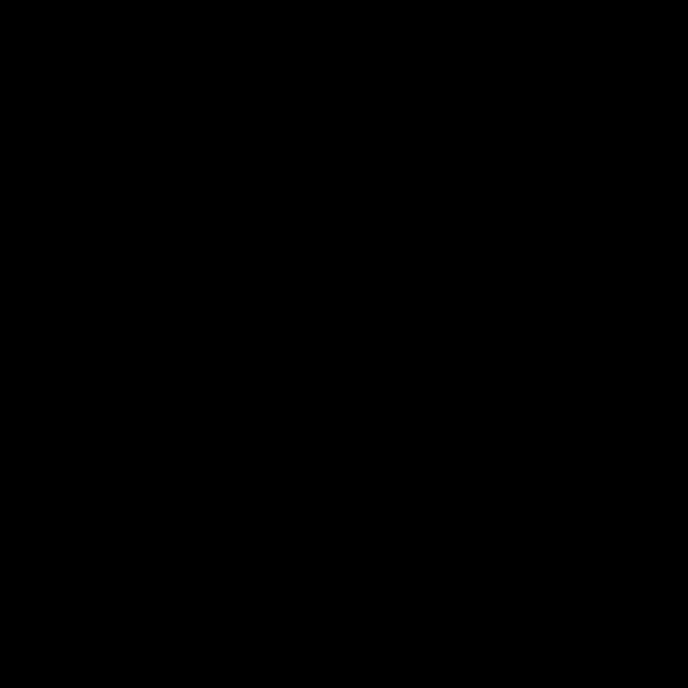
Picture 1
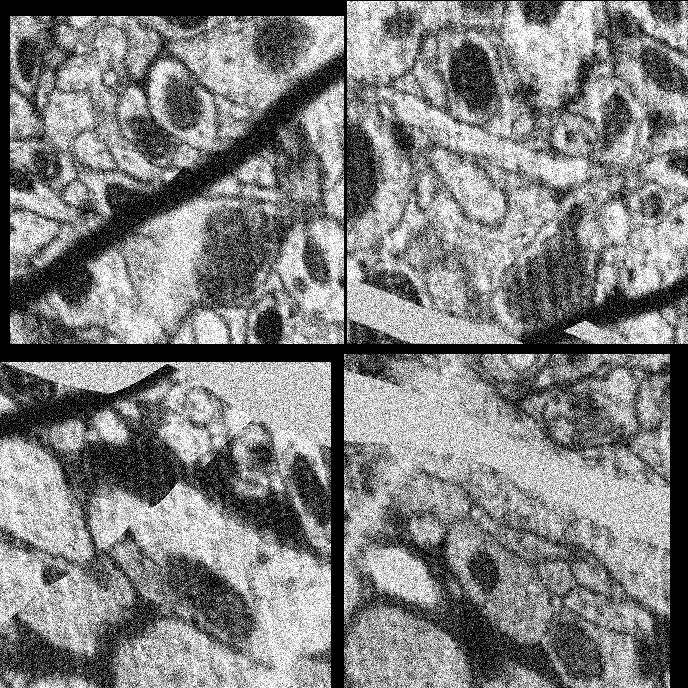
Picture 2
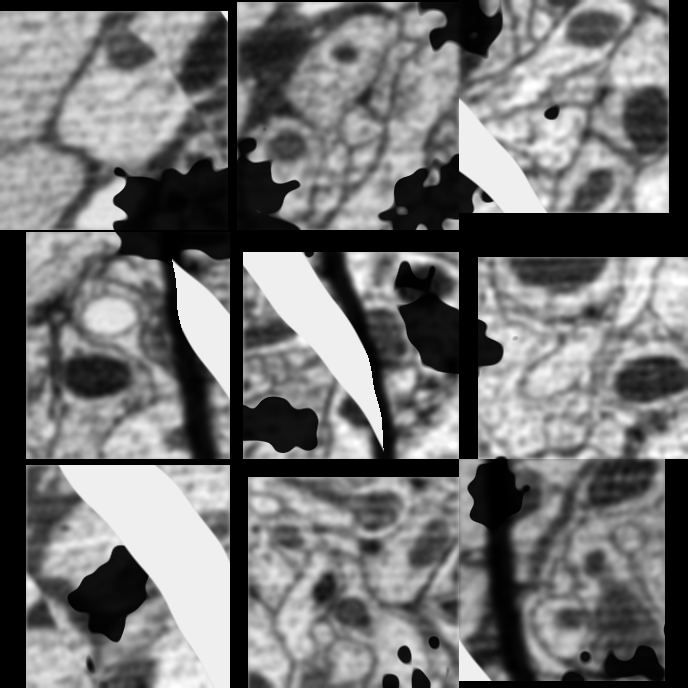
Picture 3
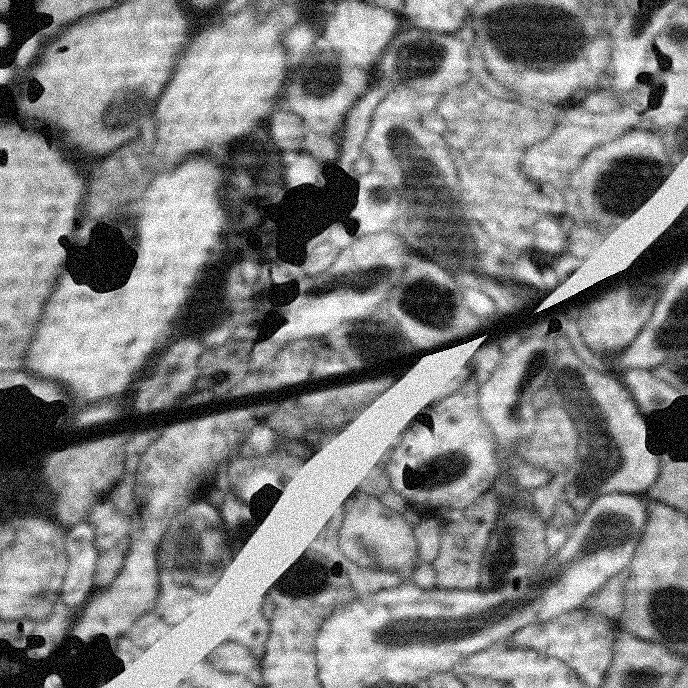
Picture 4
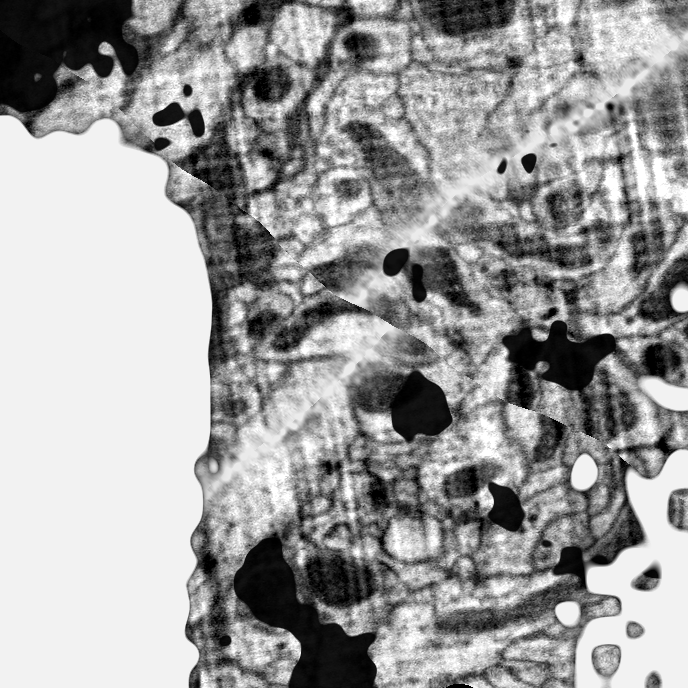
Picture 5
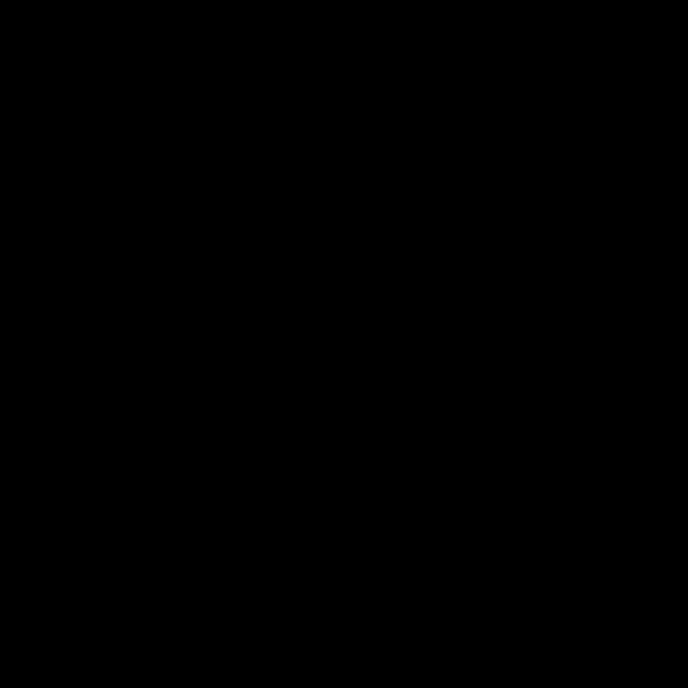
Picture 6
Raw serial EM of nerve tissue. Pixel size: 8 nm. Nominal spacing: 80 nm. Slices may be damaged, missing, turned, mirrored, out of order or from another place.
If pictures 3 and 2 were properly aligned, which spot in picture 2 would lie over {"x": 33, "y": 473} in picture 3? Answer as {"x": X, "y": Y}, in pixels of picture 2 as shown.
{"x": 6, "y": 670}

